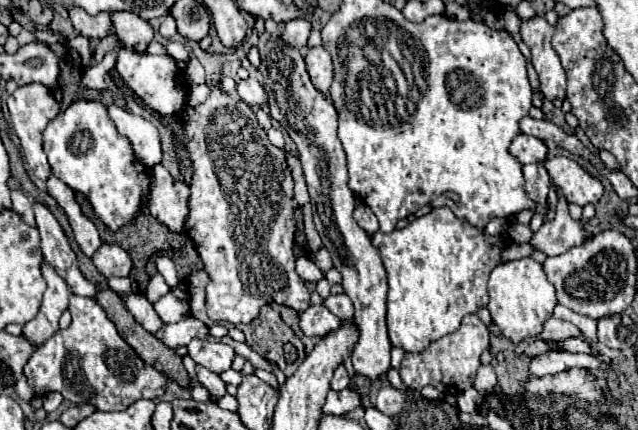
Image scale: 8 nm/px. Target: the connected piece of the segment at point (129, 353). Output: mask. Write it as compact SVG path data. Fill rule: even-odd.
M72 295L68 311L72 313L70 327L56 331L42 347L34 351L24 367L28 383L36 395L56 391L74 405L90 403L96 407L96 411L124 411L138 399L156 399L166 393L166 375L156 371L152 365L144 363L136 355L136 351L118 335L114 323L106 317L104 309L96 303L96 299Z

